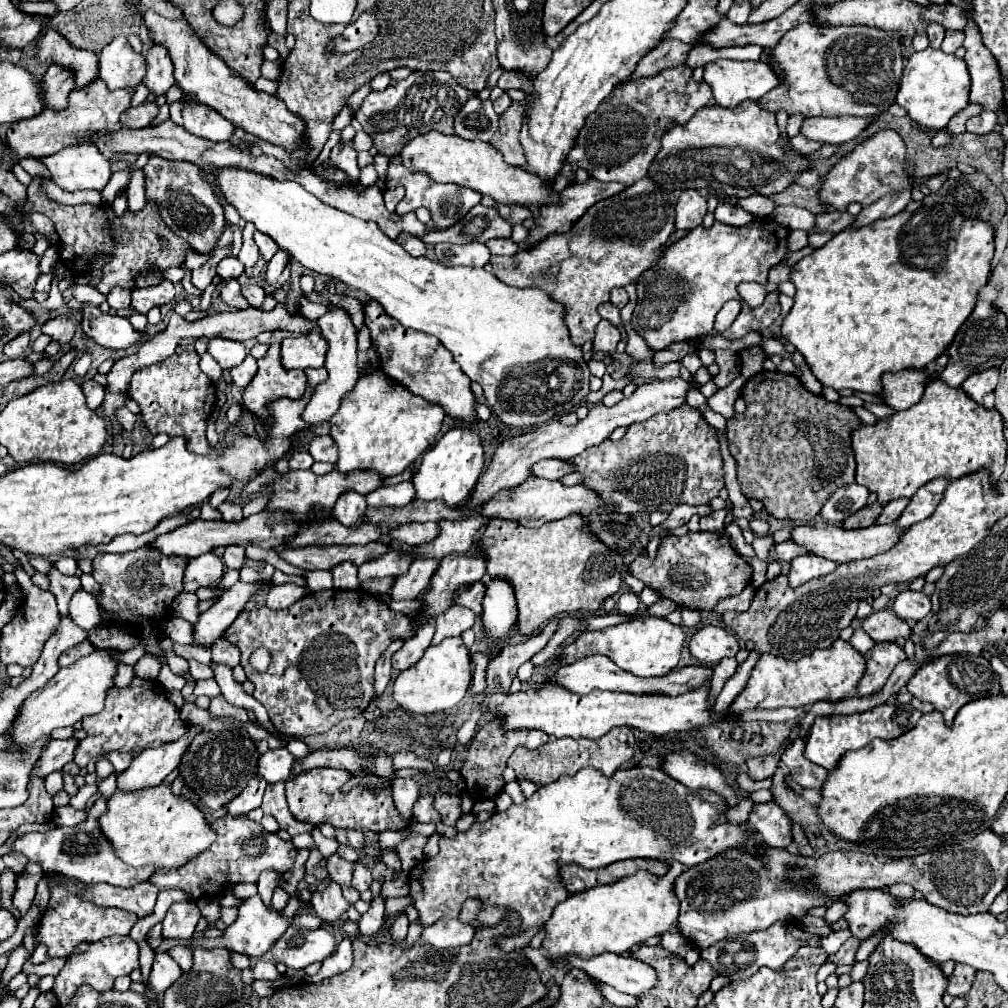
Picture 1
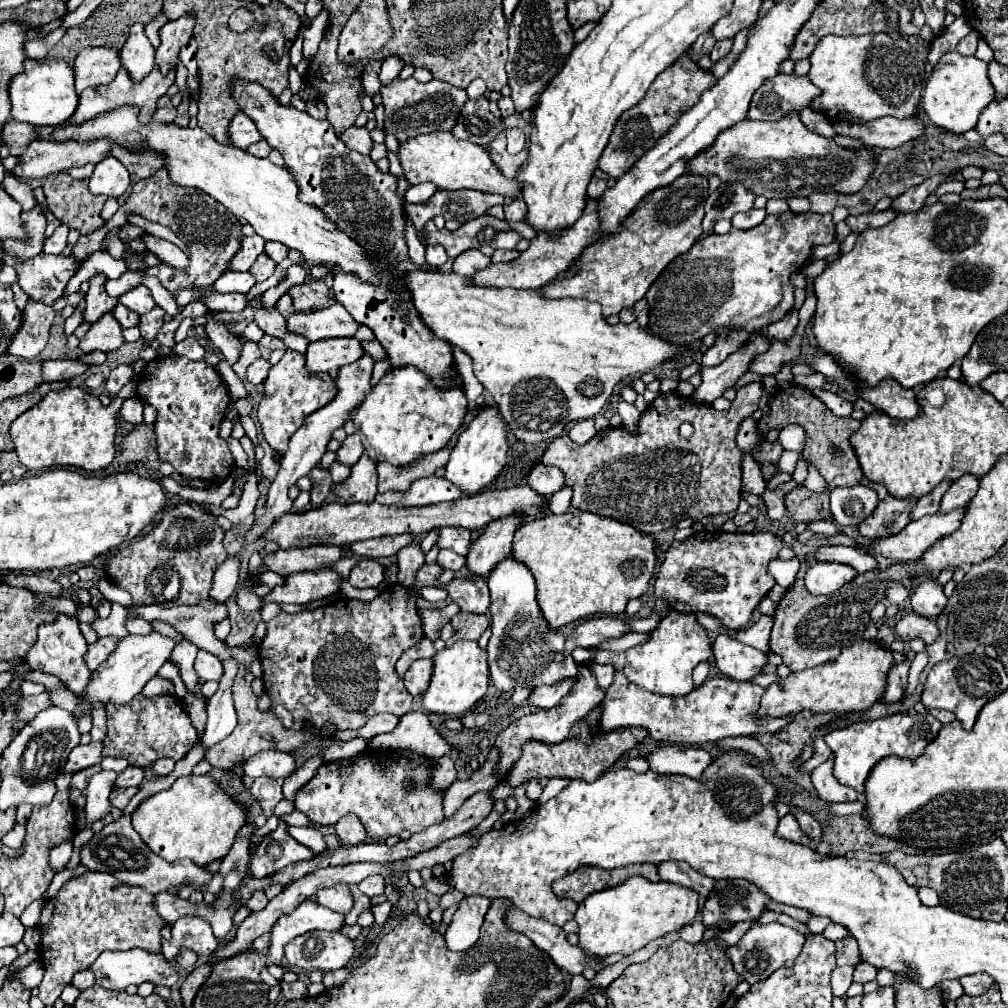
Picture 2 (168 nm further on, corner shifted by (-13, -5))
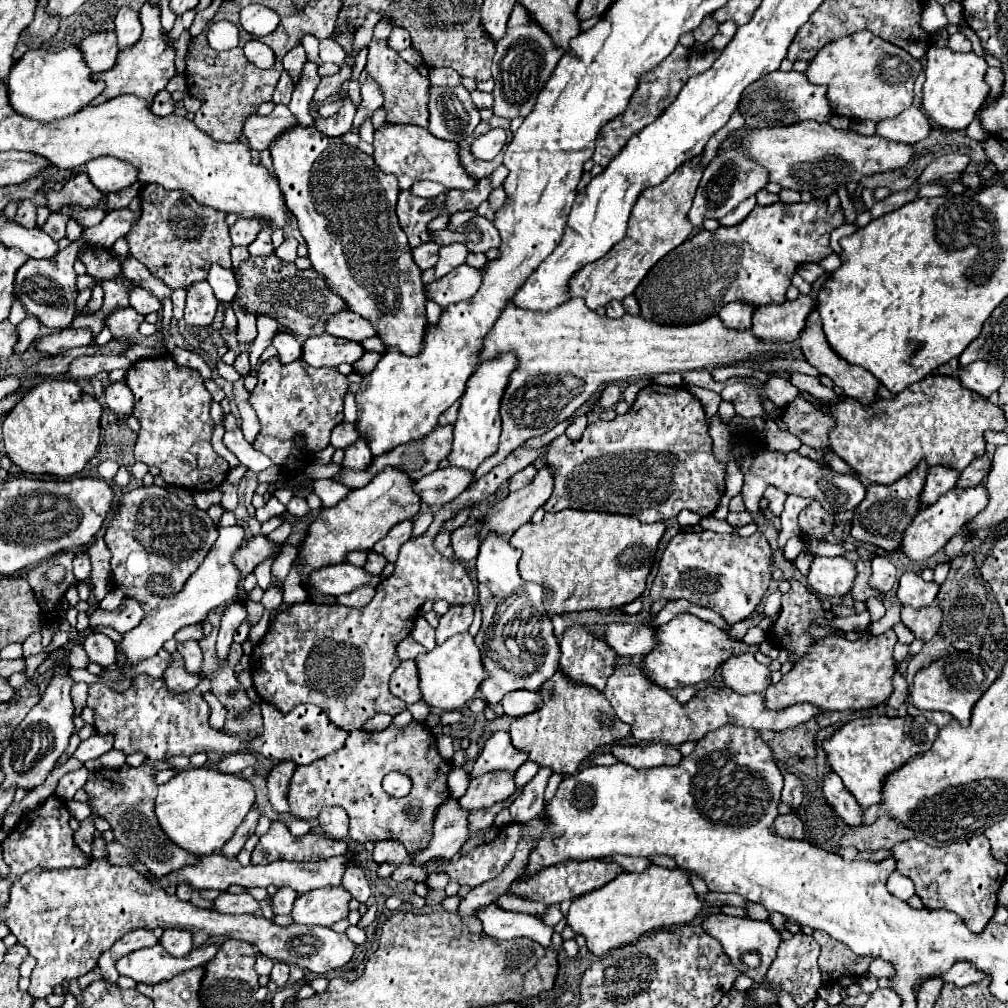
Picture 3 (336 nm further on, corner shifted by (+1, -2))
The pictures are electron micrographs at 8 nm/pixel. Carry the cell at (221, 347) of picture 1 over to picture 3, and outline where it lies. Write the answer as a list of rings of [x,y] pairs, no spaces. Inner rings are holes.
[[[205,280],[195,282],[187,288],[187,304],[184,309],[184,320],[193,328],[209,326],[215,318],[219,302],[213,296],[213,290]]]

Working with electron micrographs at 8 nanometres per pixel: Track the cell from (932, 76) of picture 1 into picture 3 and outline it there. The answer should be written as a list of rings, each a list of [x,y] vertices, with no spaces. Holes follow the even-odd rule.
[[[931,46],[927,52],[925,66],[925,86],[923,86],[923,110],[937,124],[947,130],[965,130],[983,102],[989,98],[989,84],[985,82],[987,62],[985,58],[969,54],[951,52],[949,48]]]

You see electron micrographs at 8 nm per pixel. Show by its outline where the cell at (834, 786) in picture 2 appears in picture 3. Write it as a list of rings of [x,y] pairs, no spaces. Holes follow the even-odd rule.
[[[829,774],[829,778],[823,780],[823,794],[835,812],[845,820],[845,824],[861,826],[863,810],[855,802],[855,796],[845,788],[845,784],[841,784],[841,778],[837,778],[837,774]]]

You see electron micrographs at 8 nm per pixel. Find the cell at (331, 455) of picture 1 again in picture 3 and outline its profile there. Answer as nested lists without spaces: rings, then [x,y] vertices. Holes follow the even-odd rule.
[[[341,422],[333,428],[331,432],[331,444],[335,448],[347,448],[349,444],[353,444],[355,440],[359,438],[357,434],[357,426],[355,424],[349,424],[349,422]]]

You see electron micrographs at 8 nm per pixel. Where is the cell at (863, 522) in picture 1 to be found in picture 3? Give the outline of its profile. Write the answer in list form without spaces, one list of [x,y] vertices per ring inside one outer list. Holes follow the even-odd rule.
[[[921,460],[907,476],[899,478],[897,482],[889,484],[889,486],[881,486],[881,484],[869,484],[867,486],[867,496],[863,498],[863,502],[855,508],[855,516],[851,522],[851,536],[859,542],[869,542],[873,546],[879,546],[887,552],[895,552],[901,546],[901,538],[905,528],[915,520],[915,516],[921,512],[921,490],[925,486],[925,478],[929,466],[925,460]]]

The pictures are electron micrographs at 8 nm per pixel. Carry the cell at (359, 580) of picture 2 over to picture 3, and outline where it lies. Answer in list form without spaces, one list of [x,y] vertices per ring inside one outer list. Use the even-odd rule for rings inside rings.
[[[369,552],[369,556],[367,556],[367,564],[365,564],[363,568],[365,568],[367,572],[381,574],[383,568],[385,568],[385,564],[387,564],[387,558],[385,558],[385,556],[381,556],[381,554],[377,554],[377,552]]]

